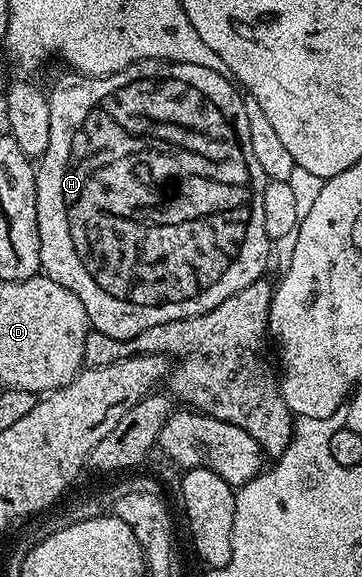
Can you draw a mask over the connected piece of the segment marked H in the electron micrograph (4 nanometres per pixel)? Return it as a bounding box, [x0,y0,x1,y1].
[36,59,271,339]

